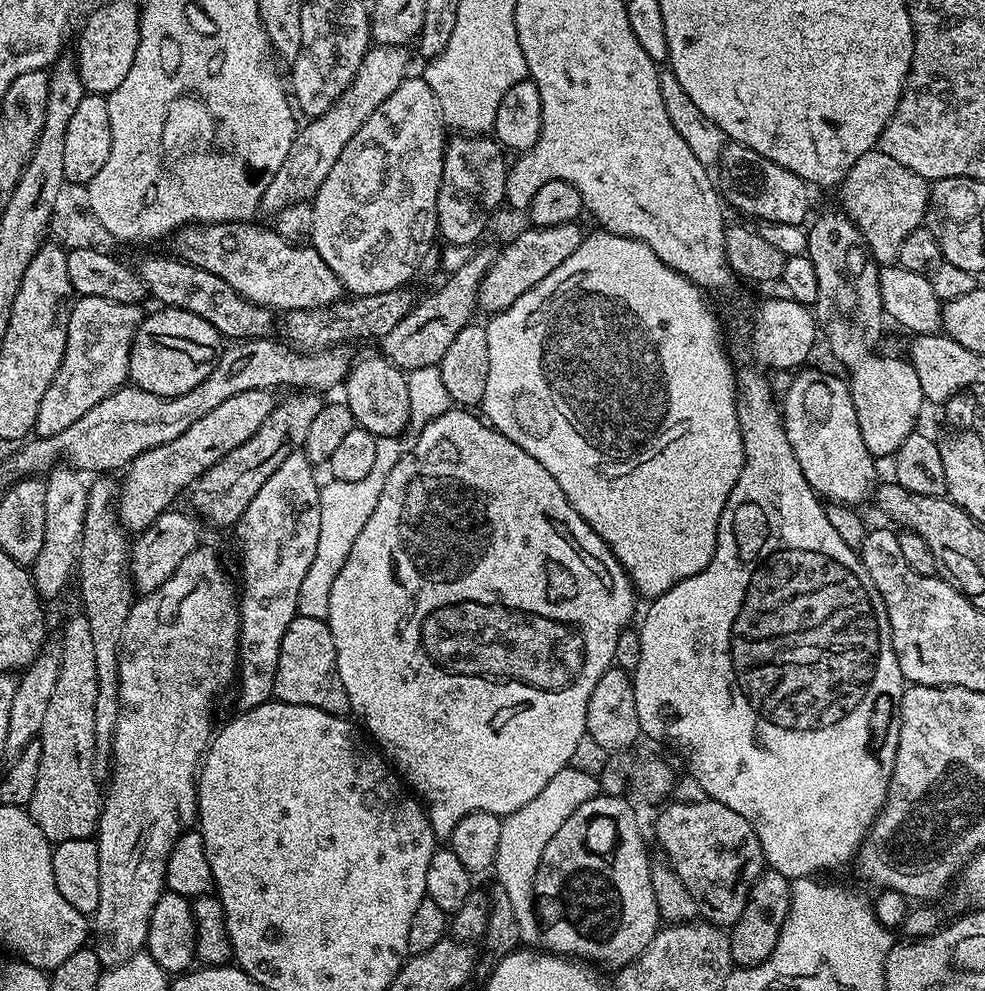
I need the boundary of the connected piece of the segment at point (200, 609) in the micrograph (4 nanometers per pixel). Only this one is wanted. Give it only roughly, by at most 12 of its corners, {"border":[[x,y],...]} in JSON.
{"border":[[196,548],[133,603],[94,947],[145,951],[197,819],[238,588]]}

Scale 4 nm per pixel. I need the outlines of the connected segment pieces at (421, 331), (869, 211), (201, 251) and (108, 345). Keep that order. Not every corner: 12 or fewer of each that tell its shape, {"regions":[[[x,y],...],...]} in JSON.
{"regions":[[[493,249],[473,251],[378,340],[405,373],[439,365],[478,310]],[[873,150],[839,185],[877,265],[924,224],[929,181]],[[256,222],[186,224],[175,255],[277,313],[329,308],[340,280]],[[81,296],[34,432],[125,387],[139,304]]]}

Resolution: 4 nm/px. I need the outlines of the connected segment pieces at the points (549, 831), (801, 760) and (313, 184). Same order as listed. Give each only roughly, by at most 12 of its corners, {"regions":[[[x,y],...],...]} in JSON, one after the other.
{"regions":[[[566,767],[500,821],[495,879],[521,941],[541,943],[534,882],[566,818],[601,793]],[[756,368],[641,733],[794,881],[853,863],[906,681]],[[369,47],[354,82],[292,138],[259,211],[318,194],[346,142],[409,75]]]}

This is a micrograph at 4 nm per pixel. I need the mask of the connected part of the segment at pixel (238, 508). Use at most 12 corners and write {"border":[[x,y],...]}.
{"border":[[281,399],[191,489],[201,521],[231,529],[262,482],[303,449],[325,406]]}

